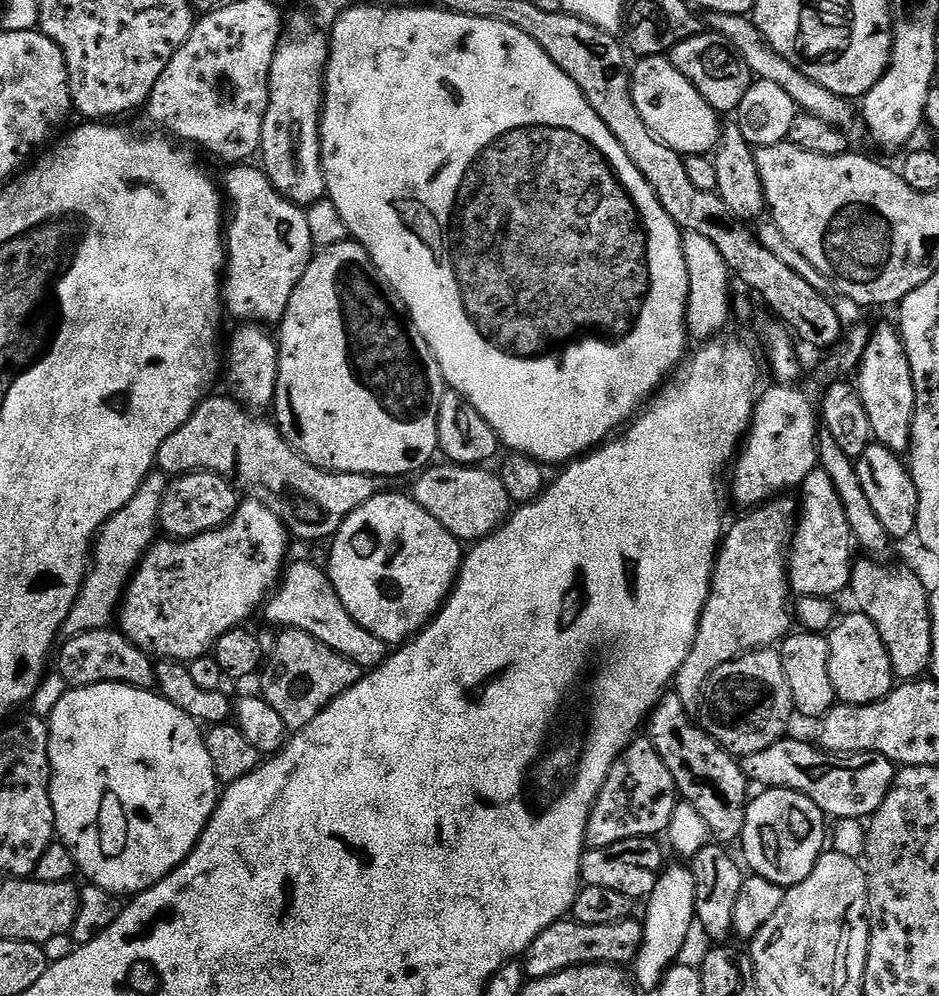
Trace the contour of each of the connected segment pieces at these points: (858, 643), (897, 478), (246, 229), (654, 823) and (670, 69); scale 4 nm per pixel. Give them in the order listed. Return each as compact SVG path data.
M852 610L849 616L841 615L833 623L827 633L828 646L830 648L830 682L834 682L836 699L841 704L872 704L875 700L881 700L887 692L891 692L894 687L894 677L892 674L892 663L890 654L870 618L859 610Z
M873 442L862 450L860 456L855 457L856 469L858 470L858 479L862 482L863 493L866 494L867 501L870 502L871 509L874 510L882 527L886 530L893 541L899 541L916 530L918 522L918 490L914 486L914 478L901 453L892 452L886 446Z
M232 166L222 180L222 192L230 209L230 219L226 224L226 271L222 277L222 304L234 319L244 324L276 326L290 306L290 294L294 286L302 282L302 274L310 266L314 255L314 245L310 238L310 222L307 211L301 205L290 202L270 182L263 167Z
M637 738L614 761L610 774L592 804L590 818L586 822L584 843L588 848L614 846L614 842L626 842L630 838L646 836L656 838L667 833L670 814L678 802L674 774L666 770L666 762L658 758L658 750L646 738Z
M667 55L646 56L635 61L631 69L632 97L634 106L638 106L638 114L642 114L642 122L650 126L650 130L666 146L670 146L681 156L706 156L715 149L720 141L721 117L694 90L681 72L679 72Z

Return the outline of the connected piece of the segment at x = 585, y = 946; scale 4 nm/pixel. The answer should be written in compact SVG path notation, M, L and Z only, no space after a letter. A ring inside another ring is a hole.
M565 918L542 930L542 934L530 942L522 957L524 975L528 980L541 980L567 968L581 968L584 964L628 966L635 961L643 937L644 925L636 918L610 922L606 926L586 926Z

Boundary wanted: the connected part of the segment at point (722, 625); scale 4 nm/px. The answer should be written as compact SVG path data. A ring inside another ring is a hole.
M773 498L766 504L753 507L745 514L741 520L731 521L730 527L725 531L724 538L720 542L719 549L716 553L716 567L712 569L712 585L708 591L708 601L704 603L704 609L700 615L698 622L698 634L694 638L694 646L690 646L690 654L686 654L686 659L682 661L682 666L678 666L678 674L674 681L674 691L678 694L678 698L682 698L685 706L692 706L692 704L699 705L701 703L704 687L710 678L710 674L714 670L718 670L718 666L724 666L726 662L738 659L739 656L744 656L748 652L754 652L762 648L772 648L779 645L780 641L785 636L789 635L790 629L794 624L794 612L790 607L790 600L788 604L788 596L790 597L790 585L788 583L788 553L792 543L792 534L794 525L798 519L798 504L795 499L784 500L788 498Z

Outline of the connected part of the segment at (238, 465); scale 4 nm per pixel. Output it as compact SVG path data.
M209 395L200 401L194 414L190 414L190 418L186 418L186 422L182 422L182 426L178 426L178 430L174 430L174 434L170 434L166 442L162 442L162 450L158 450L156 455L155 467L169 478L185 476L188 472L213 472L235 482L241 489L257 488L260 492L269 492L273 496L271 499L278 505L284 523L288 525L289 533L295 539L297 536L300 540L316 540L312 542L331 541L342 522L346 522L346 518L350 518L350 514L354 514L358 506L366 506L370 498L385 491L385 477L328 472L325 468L310 463L284 441L284 435L271 419L263 420L260 416L263 415L253 414L231 395Z

